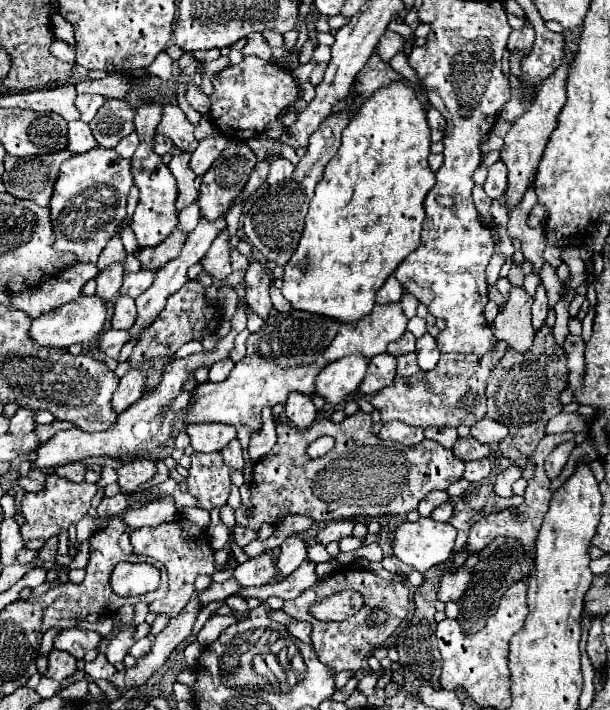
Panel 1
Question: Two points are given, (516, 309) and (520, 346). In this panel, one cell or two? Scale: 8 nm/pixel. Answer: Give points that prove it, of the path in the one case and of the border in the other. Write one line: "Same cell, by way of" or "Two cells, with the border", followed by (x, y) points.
Same cell, by way of (520, 328)

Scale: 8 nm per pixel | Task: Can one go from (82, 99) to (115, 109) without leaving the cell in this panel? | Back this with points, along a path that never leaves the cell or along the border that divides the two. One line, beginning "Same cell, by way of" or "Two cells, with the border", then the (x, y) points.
Two cells, with the border (89, 123), (91, 122), (91, 120), (93, 120), (95, 114), (97, 114), (99, 108), (105, 102), (107, 102), (108, 99)

